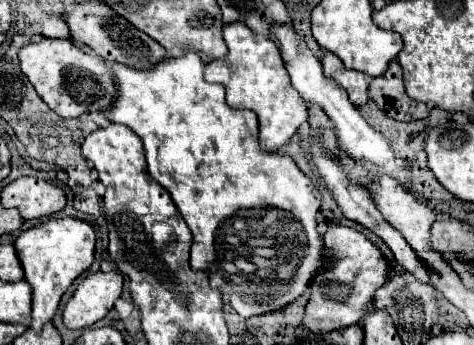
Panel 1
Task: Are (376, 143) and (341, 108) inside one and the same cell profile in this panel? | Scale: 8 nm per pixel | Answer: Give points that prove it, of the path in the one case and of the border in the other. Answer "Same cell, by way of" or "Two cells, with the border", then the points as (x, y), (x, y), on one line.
Same cell, by way of (358, 126)

